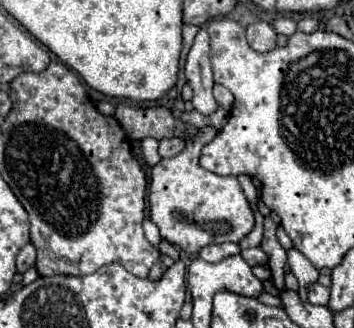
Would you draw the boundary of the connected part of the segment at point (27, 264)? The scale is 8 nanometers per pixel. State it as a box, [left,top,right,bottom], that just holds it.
[16,243,36,273]

